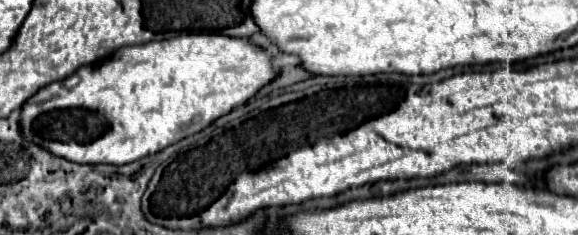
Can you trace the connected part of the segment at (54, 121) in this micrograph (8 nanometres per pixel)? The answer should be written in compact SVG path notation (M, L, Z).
M178 35L174 39L150 41L138 47L122 47L110 59L80 67L74 75L50 83L30 97L22 107L22 133L54 155L74 163L124 165L146 155L160 153L168 145L206 129L218 117L224 117L234 107L244 105L278 75L280 71L274 69L272 57L264 47L248 39L234 39L226 35Z

